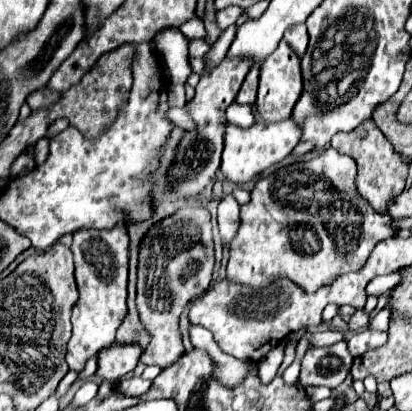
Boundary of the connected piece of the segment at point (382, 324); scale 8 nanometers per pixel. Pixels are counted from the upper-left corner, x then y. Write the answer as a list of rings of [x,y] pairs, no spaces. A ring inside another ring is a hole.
[[[383,307],[369,323],[371,329],[379,329],[379,331],[387,331],[389,325],[389,317],[391,317],[391,307]]]

